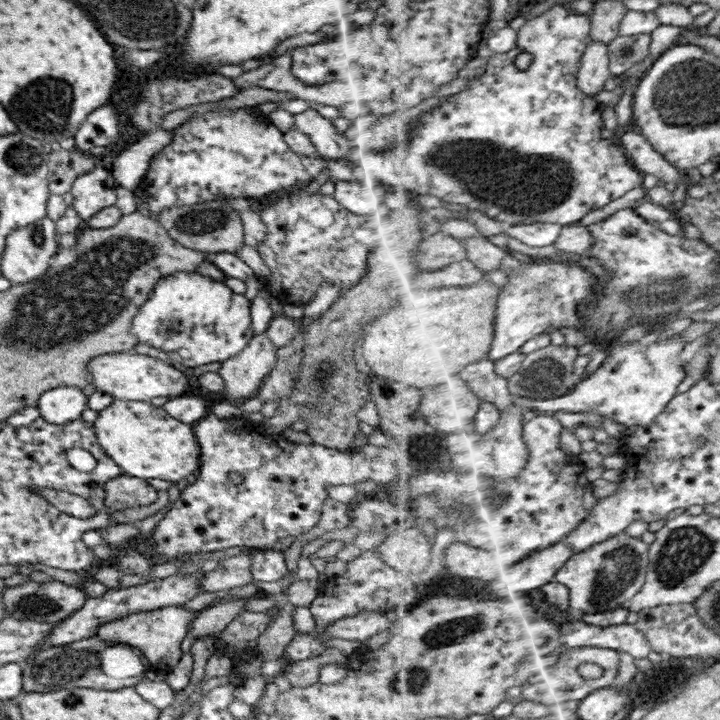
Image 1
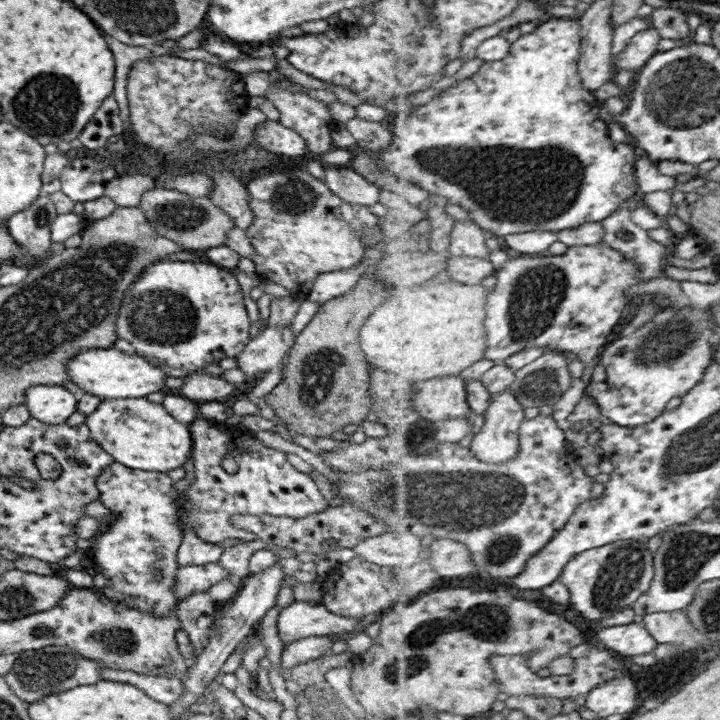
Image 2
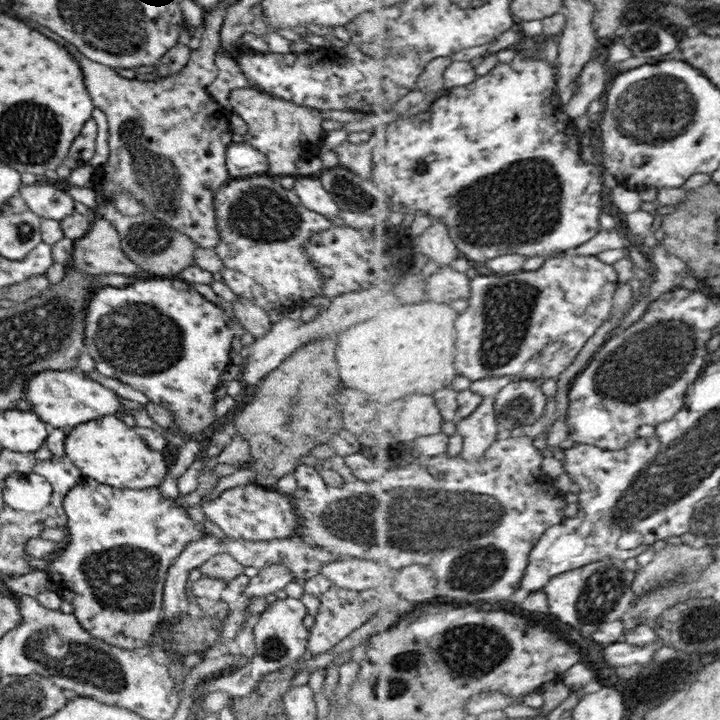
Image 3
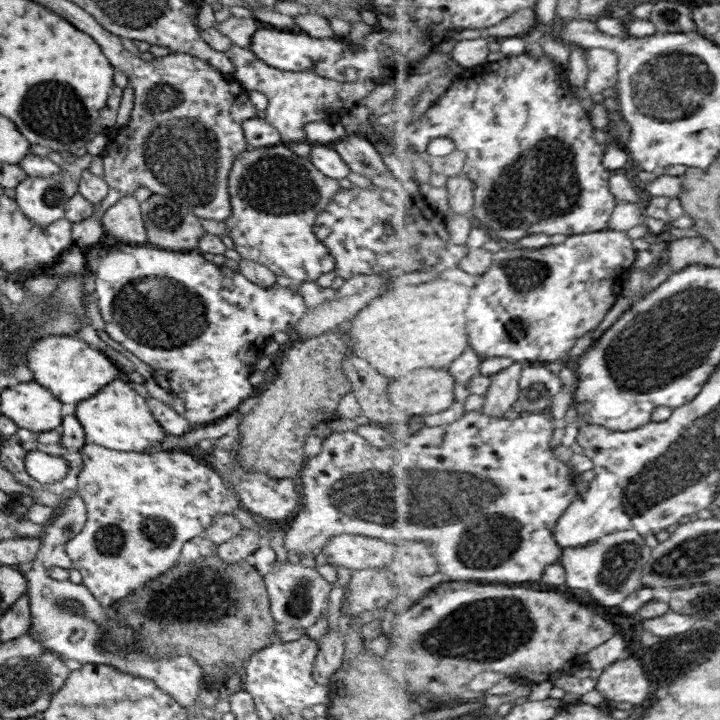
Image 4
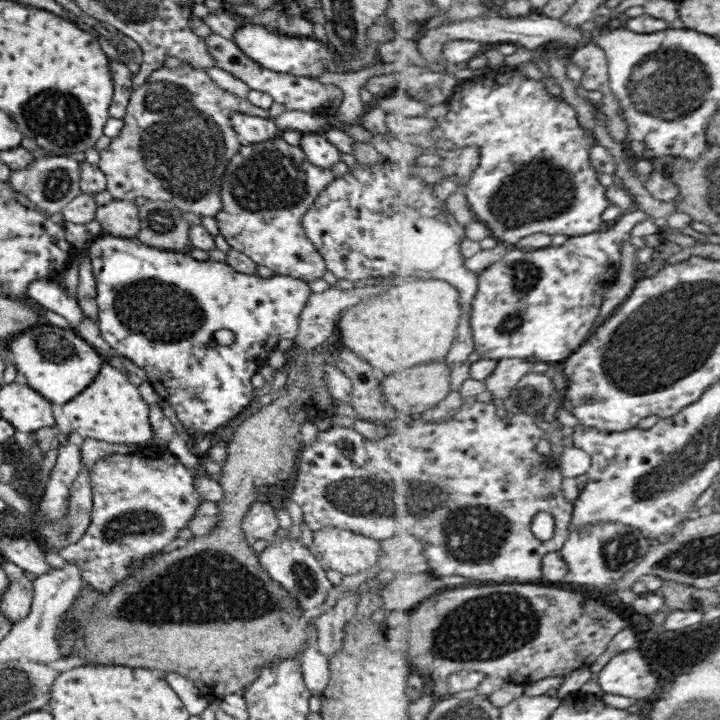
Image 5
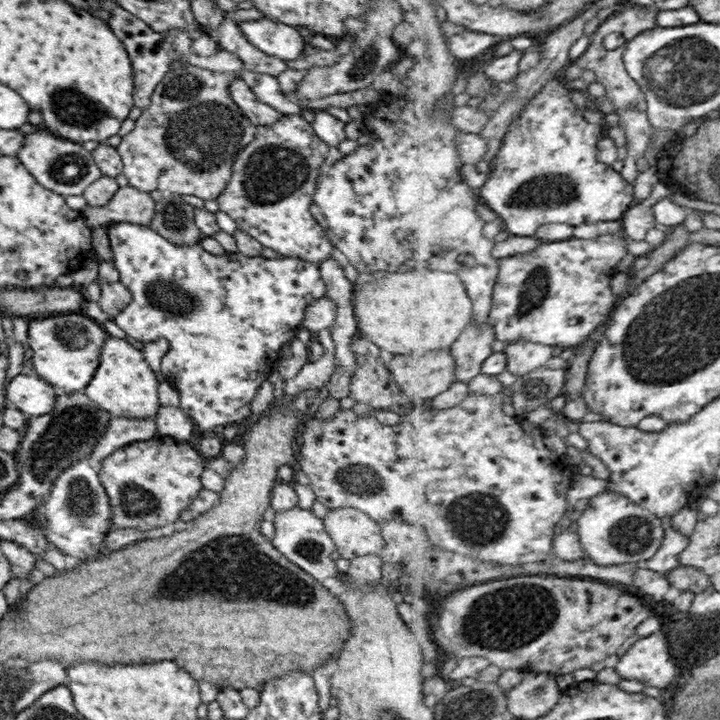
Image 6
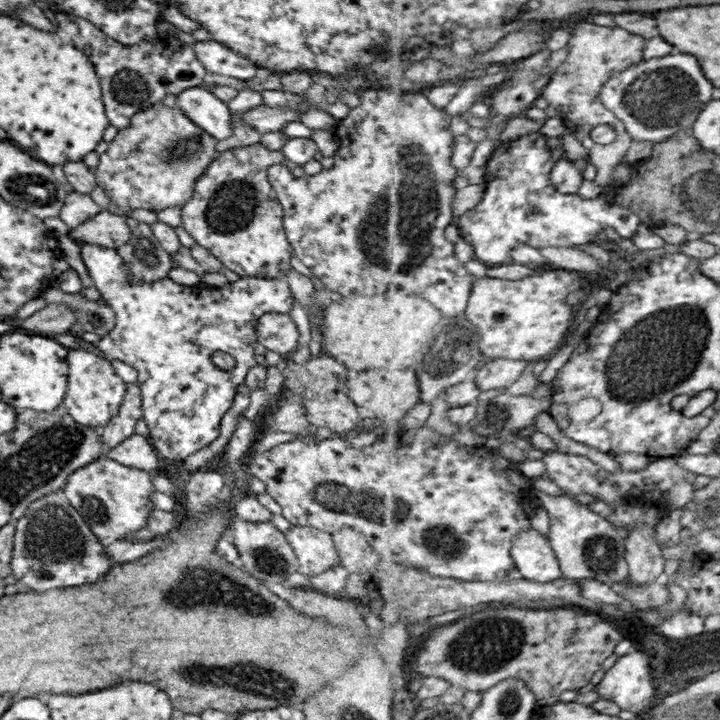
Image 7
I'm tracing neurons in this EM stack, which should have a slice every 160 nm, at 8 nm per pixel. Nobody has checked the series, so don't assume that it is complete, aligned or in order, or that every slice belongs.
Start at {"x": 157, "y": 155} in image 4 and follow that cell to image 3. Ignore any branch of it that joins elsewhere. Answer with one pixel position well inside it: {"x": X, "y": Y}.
{"x": 167, "y": 138}

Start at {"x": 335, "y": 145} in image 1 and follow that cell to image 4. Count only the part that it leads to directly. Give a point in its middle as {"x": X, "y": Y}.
{"x": 294, "y": 98}

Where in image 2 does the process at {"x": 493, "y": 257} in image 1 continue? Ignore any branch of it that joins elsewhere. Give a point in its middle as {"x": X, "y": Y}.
{"x": 468, "y": 237}

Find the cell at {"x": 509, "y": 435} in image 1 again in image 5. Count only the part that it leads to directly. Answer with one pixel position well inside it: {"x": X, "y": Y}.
{"x": 500, "y": 384}

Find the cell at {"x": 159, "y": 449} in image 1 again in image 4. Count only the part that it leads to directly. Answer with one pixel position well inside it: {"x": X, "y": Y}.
{"x": 118, "y": 419}

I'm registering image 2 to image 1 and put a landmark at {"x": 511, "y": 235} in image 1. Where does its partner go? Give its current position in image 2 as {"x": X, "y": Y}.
{"x": 512, "y": 239}

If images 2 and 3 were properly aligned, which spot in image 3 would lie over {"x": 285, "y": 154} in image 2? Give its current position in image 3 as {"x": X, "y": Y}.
{"x": 263, "y": 178}

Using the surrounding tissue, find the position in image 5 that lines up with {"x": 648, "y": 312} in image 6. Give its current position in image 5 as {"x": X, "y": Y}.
{"x": 630, "y": 320}

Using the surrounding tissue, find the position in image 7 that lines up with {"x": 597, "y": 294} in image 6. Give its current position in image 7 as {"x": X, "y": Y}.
{"x": 570, "y": 321}

